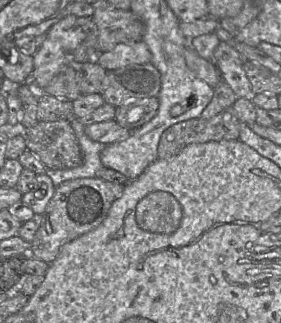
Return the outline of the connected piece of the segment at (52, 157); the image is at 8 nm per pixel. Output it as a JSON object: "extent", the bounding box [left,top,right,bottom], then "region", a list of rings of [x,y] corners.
{"extent":[25,120,84,170],"region":[[[68,120],[39,121],[25,132],[27,149],[48,169],[66,170],[81,166],[84,154]]]}

